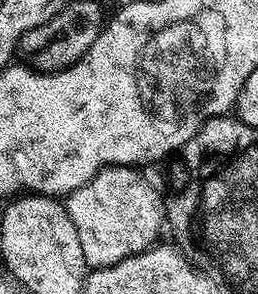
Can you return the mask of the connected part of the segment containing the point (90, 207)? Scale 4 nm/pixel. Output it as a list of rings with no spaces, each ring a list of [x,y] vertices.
[[[109,166],[95,174],[93,180],[66,195],[69,220],[73,220],[73,228],[77,228],[77,240],[81,240],[81,252],[88,267],[112,266],[151,249],[160,241],[159,233],[165,230],[165,202],[161,194],[159,198],[158,192],[139,174],[142,173],[134,166]]]

